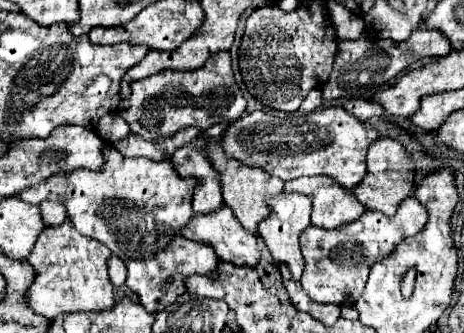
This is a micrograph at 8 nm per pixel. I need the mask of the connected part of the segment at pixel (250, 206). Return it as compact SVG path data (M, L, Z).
M212 137L212 139L206 139L206 157L208 161L212 163L212 167L218 171L220 175L220 185L222 185L222 199L224 199L224 205L228 205L236 219L246 227L250 229L252 233L258 231L258 223L266 217L268 209L266 209L266 197L272 197L272 195L278 195L282 189L284 189L284 181L278 179L278 177L272 177L268 175L264 169L260 167L248 167L244 165L242 161L226 155L226 151L220 147L220 137Z

